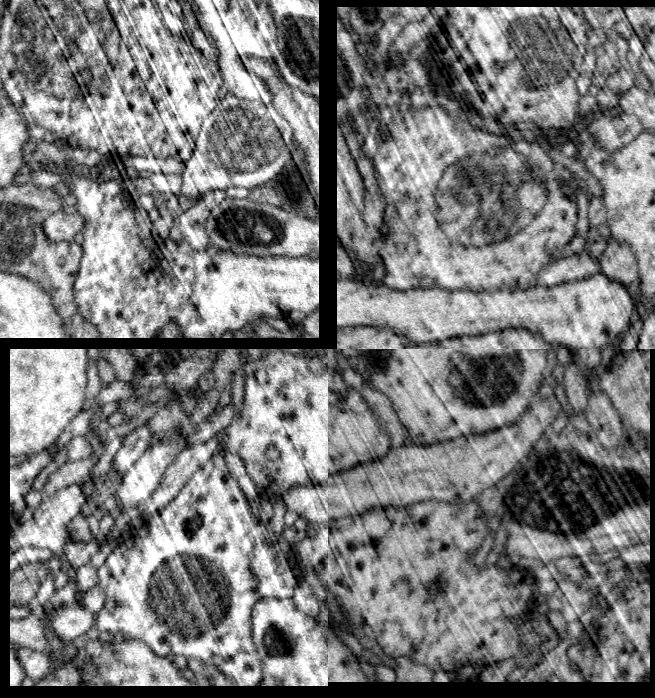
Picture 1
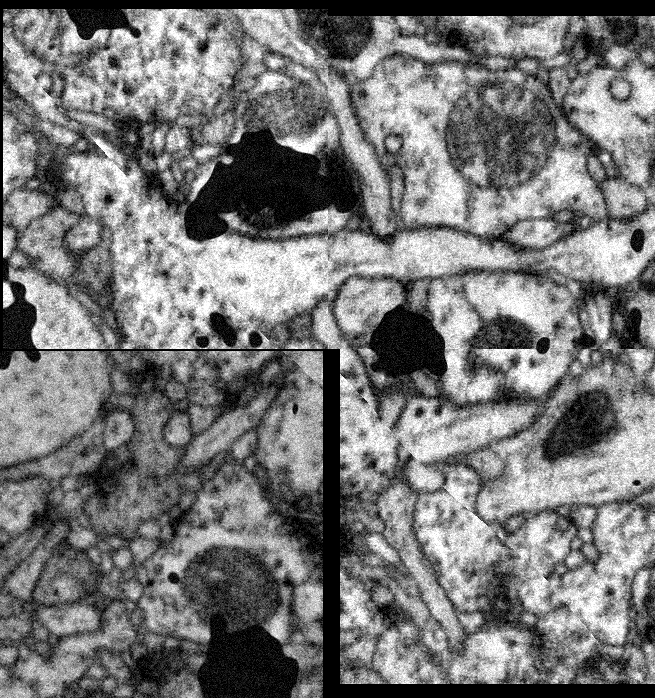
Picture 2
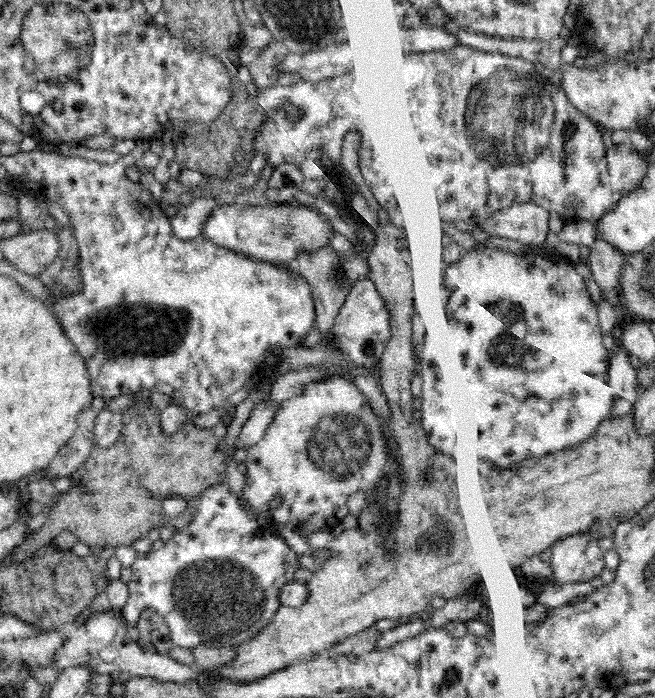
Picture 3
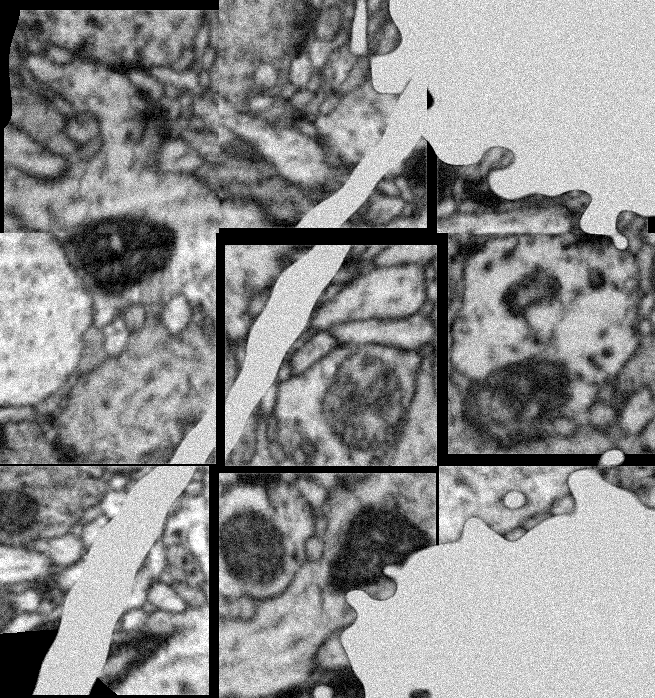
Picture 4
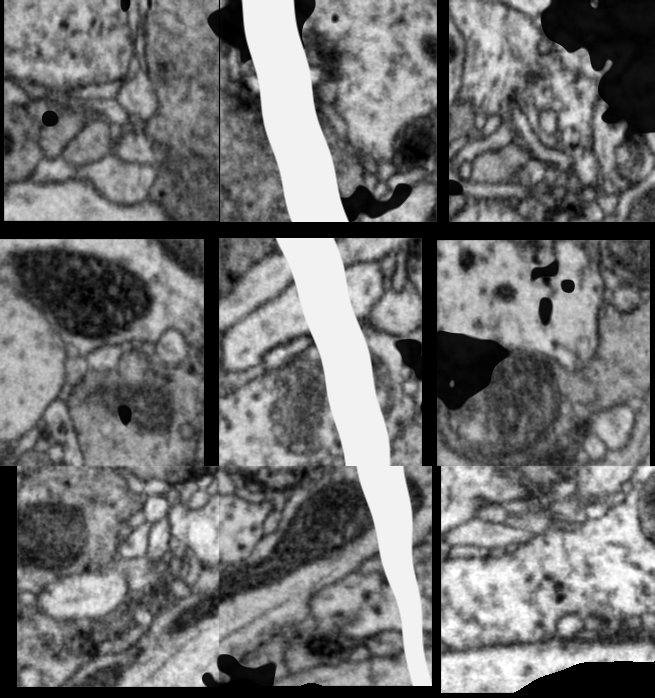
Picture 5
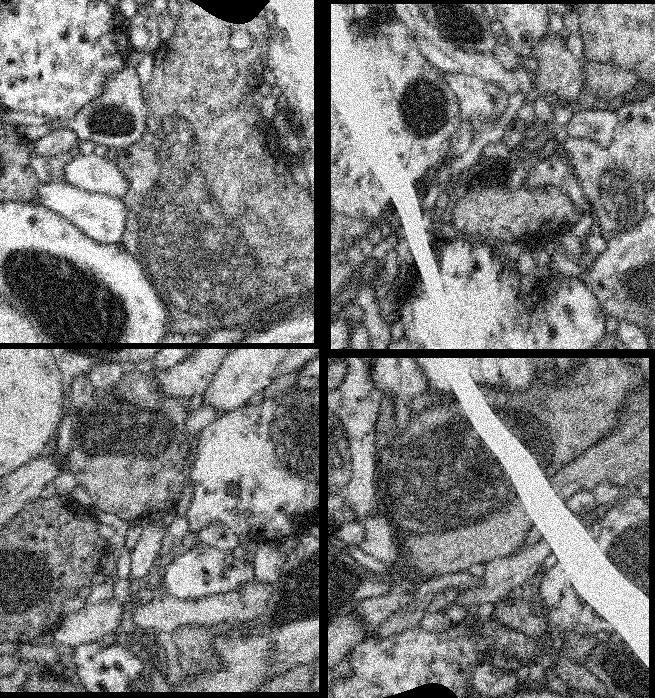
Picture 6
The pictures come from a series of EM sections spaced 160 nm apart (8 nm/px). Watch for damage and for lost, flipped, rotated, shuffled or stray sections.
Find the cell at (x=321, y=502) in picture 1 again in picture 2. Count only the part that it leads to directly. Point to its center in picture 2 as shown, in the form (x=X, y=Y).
(x=431, y=430)

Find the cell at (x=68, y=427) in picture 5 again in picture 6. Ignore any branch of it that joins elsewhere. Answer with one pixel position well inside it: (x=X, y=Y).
(x=79, y=295)

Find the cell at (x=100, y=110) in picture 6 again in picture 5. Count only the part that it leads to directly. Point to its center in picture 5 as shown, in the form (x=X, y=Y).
(x=138, y=94)

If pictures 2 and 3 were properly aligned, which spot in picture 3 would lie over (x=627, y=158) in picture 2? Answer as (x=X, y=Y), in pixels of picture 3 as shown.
(x=630, y=143)

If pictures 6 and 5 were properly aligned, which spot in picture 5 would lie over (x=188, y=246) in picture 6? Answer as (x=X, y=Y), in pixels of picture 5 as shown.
(x=196, y=201)

